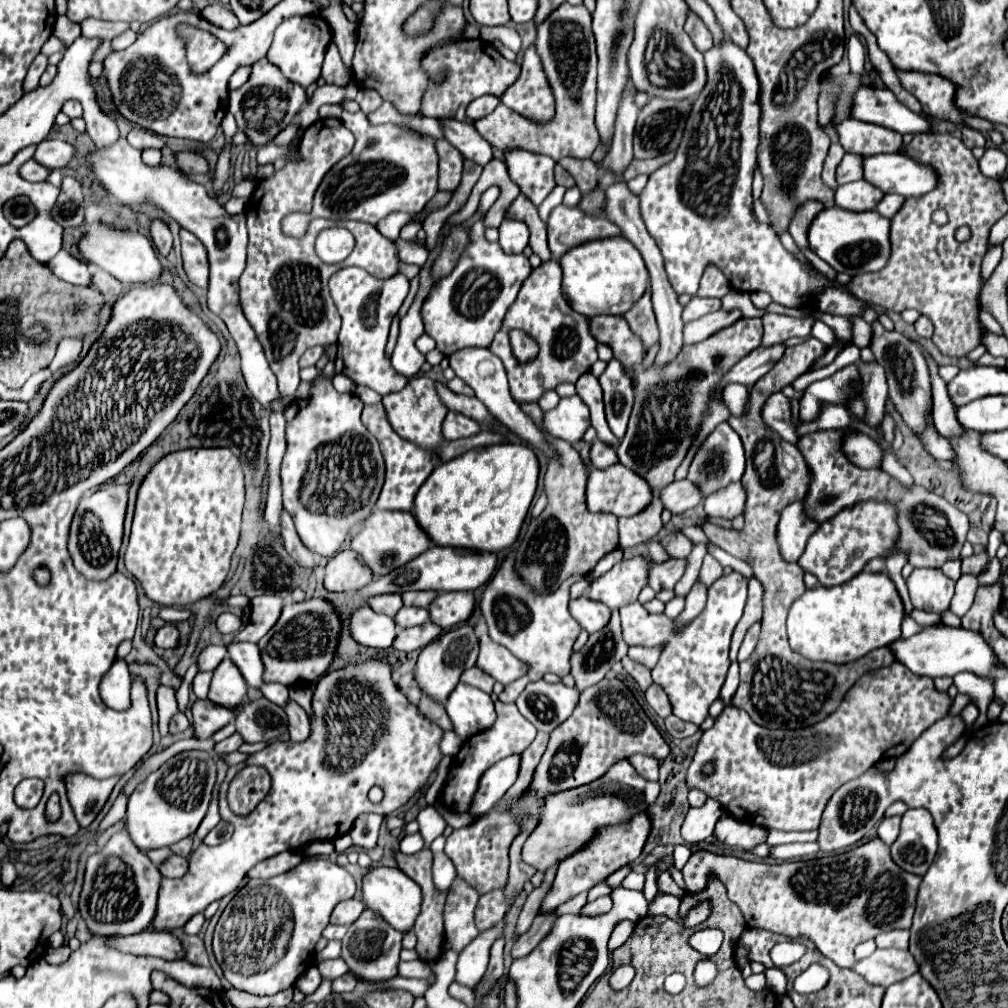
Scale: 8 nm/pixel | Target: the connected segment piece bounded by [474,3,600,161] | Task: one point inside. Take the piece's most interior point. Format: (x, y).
(565, 44)

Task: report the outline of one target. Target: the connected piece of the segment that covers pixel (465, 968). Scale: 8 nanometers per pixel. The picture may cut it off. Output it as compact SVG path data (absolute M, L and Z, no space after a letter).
M502 919L500 923L496 923L494 927L480 931L478 937L468 943L462 951L460 951L460 959L458 959L458 971L456 971L456 981L474 989L476 983L480 983L480 979L486 973L488 967L488 959L490 959L490 947L496 939L504 937L506 933L506 919Z

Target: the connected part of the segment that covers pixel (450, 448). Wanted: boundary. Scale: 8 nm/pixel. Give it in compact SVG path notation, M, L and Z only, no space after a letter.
M416 375L408 381L408 387L404 387L402 391L398 393L388 393L384 395L384 407L386 407L386 413L388 413L388 419L392 423L392 427L396 429L396 433L420 447L426 447L426 449L432 449L440 455L442 461L450 461L454 457L458 457L460 453L466 453L474 447L484 447L484 445L492 445L492 443L500 443L500 435L496 433L490 433L490 431L482 431L478 433L476 437L470 437L470 439L458 439L458 441L446 441L442 437L442 421L448 413L447 407L440 401L438 393L436 393L436 383L434 379L426 377L426 375Z

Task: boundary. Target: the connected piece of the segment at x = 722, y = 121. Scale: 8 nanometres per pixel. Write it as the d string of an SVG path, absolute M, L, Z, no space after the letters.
M726 39L722 47L712 47L706 51L704 61L708 67L708 83L694 101L692 115L686 123L684 139L676 151L676 157L654 171L646 189L640 193L640 211L646 229L662 251L666 273L676 293L696 295L706 265L716 265L738 291L766 291L774 303L790 309L810 307L816 295L820 295L826 287L840 287L840 283L824 277L810 263L796 259L796 255L784 249L776 231L770 225L760 223L754 215L752 175L756 169L756 149L760 143L760 81L754 63L746 51L740 51L740 47L736 47L730 39Z

